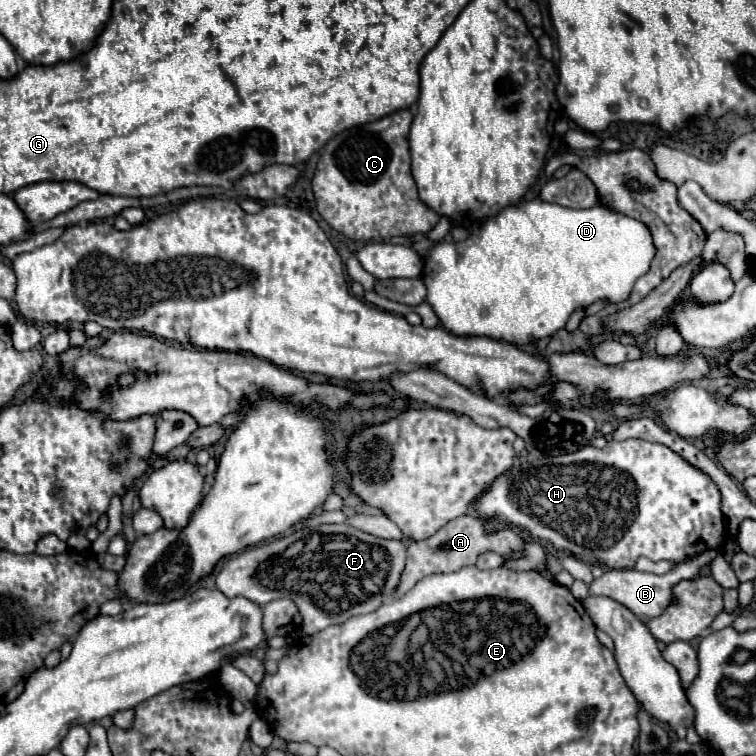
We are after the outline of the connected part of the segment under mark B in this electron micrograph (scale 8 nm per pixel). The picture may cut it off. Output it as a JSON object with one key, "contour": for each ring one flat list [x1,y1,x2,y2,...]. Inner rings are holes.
{"contour":[[715,550,703,552,697,558,691,558,687,562,677,564,669,574,663,574,663,576,649,574,649,572,639,572,639,570,633,570,633,568,631,570,629,568,625,568,625,570,605,570,599,578,595,578,591,582,589,594,593,594,593,596,607,596,607,598,623,604,625,608,629,608,637,618,645,618,647,620,647,618,659,616,665,610,665,606,671,602,671,588,673,588,675,582,679,582,683,578,687,578,687,580,695,578,699,574,699,570,703,566,707,566,713,556,717,556]]}

